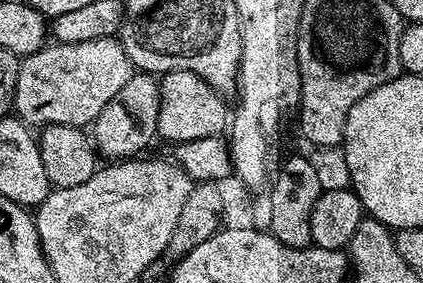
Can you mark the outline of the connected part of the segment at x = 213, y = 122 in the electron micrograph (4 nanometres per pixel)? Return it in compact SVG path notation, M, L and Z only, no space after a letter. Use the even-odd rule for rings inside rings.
M172 70L169 74L159 79L160 83L160 107L158 108L157 135L165 138L168 144L189 142L190 140L202 140L206 136L215 134L223 135L230 122L230 106L227 106L225 95L218 93L213 86L202 76L198 76L189 70Z

